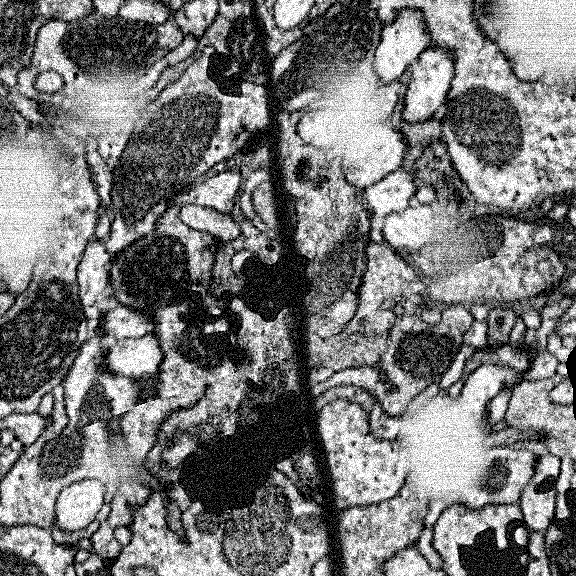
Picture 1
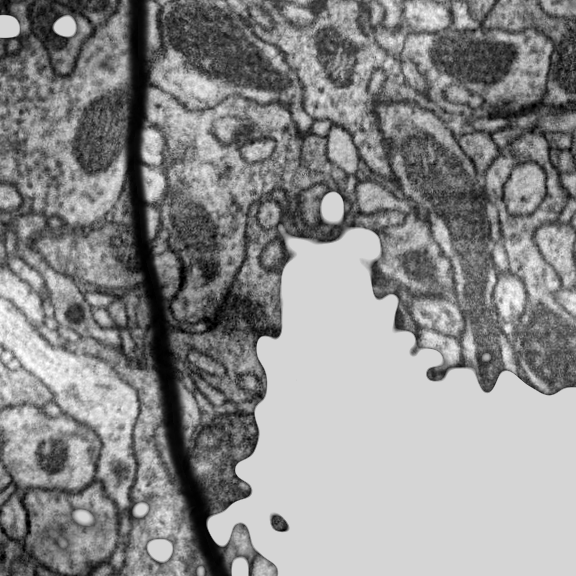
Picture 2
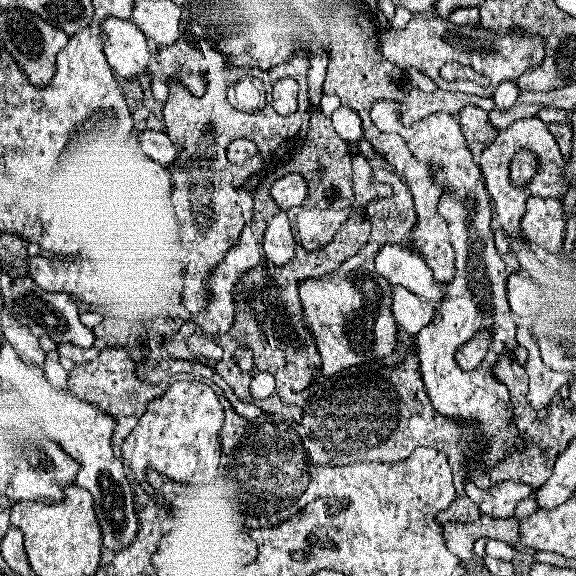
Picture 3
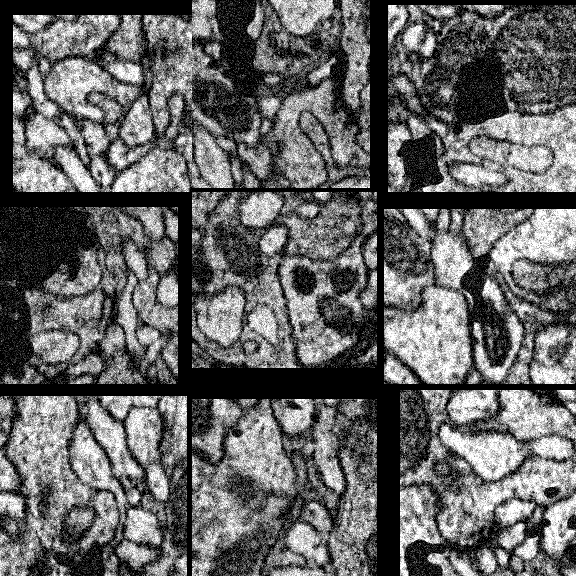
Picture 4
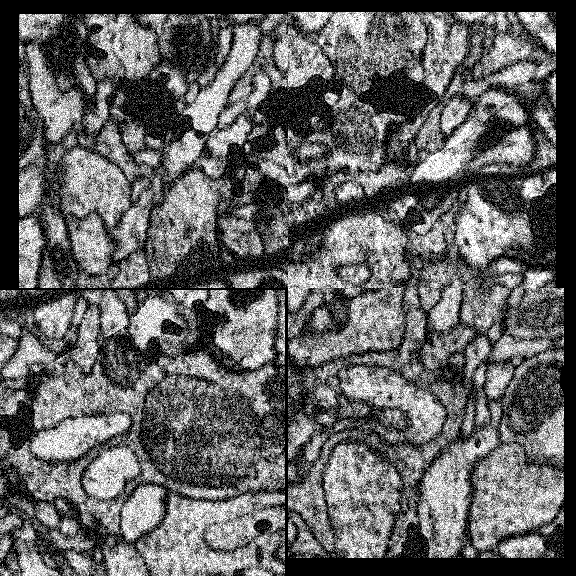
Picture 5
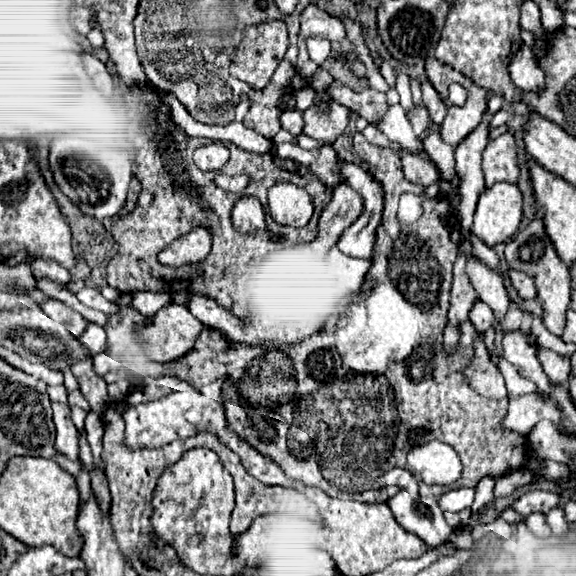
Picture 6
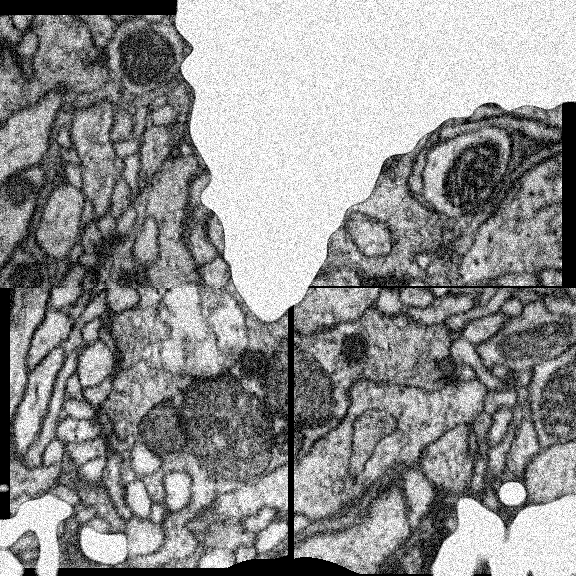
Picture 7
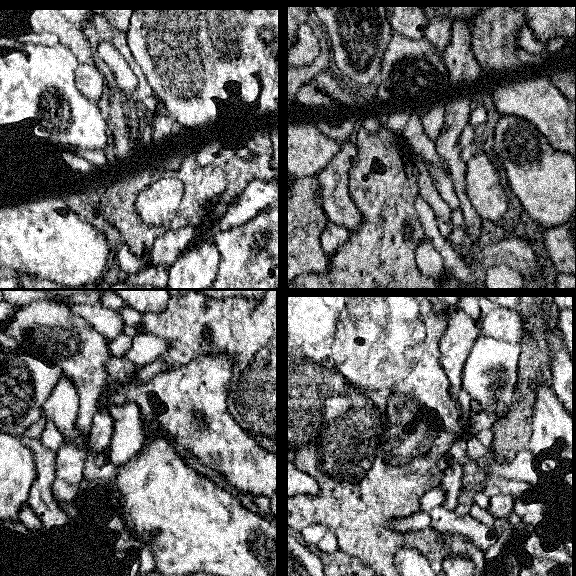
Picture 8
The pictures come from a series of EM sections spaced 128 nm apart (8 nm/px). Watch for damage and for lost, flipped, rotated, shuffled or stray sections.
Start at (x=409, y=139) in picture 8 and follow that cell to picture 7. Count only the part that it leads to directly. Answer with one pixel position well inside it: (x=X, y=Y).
(x=138, y=119)

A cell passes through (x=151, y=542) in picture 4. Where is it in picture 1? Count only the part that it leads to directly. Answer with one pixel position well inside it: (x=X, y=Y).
(x=92, y=266)

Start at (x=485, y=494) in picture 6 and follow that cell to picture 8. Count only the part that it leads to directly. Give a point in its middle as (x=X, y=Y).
(x=459, y=452)

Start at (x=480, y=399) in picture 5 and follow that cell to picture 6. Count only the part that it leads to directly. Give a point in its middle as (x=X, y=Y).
(x=83, y=480)

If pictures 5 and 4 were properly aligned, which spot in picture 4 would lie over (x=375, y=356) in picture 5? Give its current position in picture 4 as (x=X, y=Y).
(x=347, y=179)

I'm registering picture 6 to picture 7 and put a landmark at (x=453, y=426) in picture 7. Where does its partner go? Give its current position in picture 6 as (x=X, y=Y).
(x=139, y=434)

